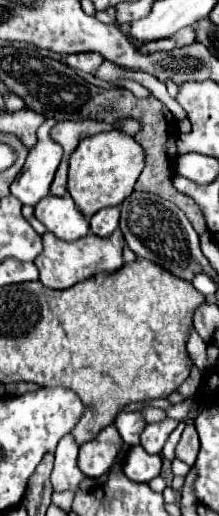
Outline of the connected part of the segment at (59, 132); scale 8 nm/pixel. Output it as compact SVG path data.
M84 119L84 121L58 121L52 131L50 137L60 143L64 147L64 155L68 157L80 139L102 133L102 131L110 131L112 125L104 123L104 121L96 121L96 119Z

